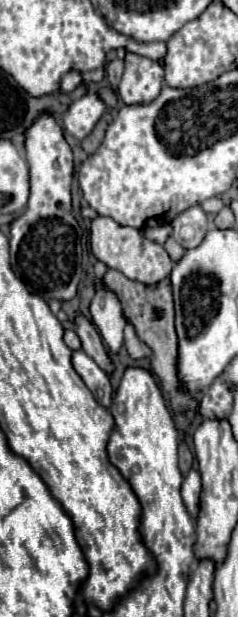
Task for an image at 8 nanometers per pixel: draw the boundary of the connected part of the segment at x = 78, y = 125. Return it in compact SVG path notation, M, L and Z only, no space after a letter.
M86 93L82 99L74 101L70 109L62 115L64 129L74 135L78 141L82 141L98 123L102 113L106 111L106 105L98 99L94 93Z

